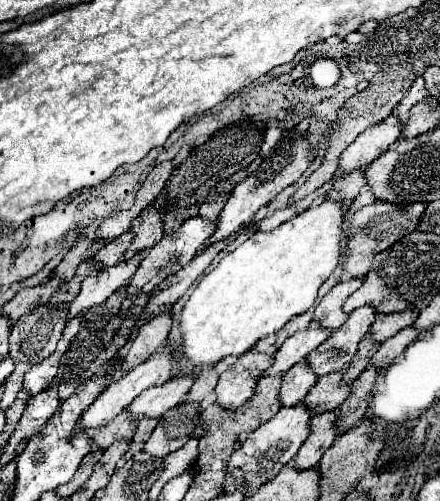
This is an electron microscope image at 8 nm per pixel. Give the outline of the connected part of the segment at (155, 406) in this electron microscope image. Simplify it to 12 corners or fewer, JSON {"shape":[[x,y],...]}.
{"shape":[[179,375],[149,387],[125,409],[137,419],[159,419],[193,385]]}

